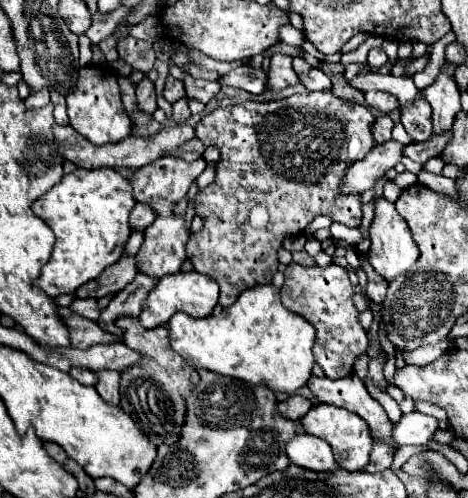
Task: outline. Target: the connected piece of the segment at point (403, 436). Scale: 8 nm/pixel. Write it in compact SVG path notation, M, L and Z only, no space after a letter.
M411 411L401 417L399 423L395 423L395 441L401 445L425 445L433 439L435 431L439 429L439 419Z

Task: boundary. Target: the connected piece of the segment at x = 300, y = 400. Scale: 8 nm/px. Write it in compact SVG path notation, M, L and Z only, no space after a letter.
M291 395L287 401L277 403L277 411L285 419L301 419L311 409L311 401L301 395Z

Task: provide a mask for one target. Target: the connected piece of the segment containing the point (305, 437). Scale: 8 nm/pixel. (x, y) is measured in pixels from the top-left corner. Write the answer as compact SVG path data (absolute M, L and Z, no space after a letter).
M303 433L303 435L291 437L287 441L285 451L287 451L287 457L291 459L291 463L295 463L299 467L307 467L311 471L337 469L329 443L325 443L323 439L319 439L315 435Z

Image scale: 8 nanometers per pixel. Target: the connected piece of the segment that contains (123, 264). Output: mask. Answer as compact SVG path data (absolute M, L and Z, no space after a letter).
M125 255L123 259L119 259L118 263L113 263L111 267L107 267L107 271L103 271L103 277L99 275L99 279L93 279L91 283L79 287L79 291L75 295L81 297L81 299L89 299L89 297L101 299L109 293L121 291L125 285L135 279L137 273L139 273L137 257Z

